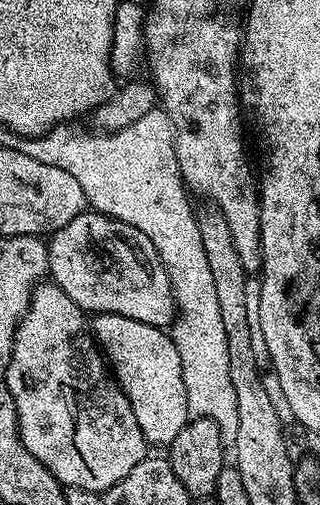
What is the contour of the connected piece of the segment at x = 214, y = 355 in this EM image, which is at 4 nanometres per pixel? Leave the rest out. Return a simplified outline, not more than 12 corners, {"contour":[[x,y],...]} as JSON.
{"contour":[[154,109],[54,126],[48,162],[155,247],[190,418],[236,444],[238,395],[198,216]]}

